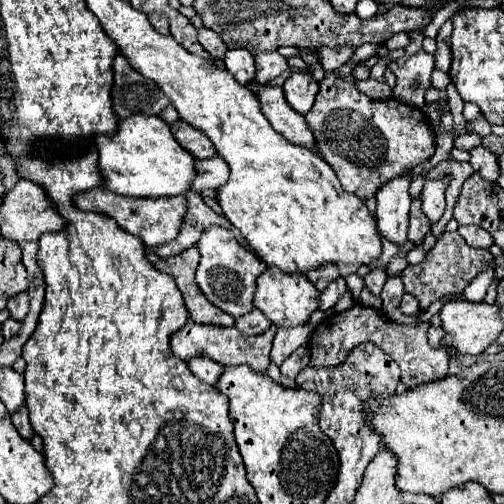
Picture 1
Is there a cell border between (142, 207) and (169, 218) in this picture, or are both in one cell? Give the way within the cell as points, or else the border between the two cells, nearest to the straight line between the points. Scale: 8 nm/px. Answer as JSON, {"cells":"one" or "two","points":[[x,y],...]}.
{"cells":"one","points":[[165,214]]}

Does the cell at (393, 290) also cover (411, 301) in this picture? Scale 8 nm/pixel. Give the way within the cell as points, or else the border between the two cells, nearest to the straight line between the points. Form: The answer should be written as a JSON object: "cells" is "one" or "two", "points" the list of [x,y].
{"cells":"two","points":[[405,293],[403,294],[402,299],[400,299],[399,308],[401,308],[401,312],[407,316],[411,316],[415,314],[420,308]]}

